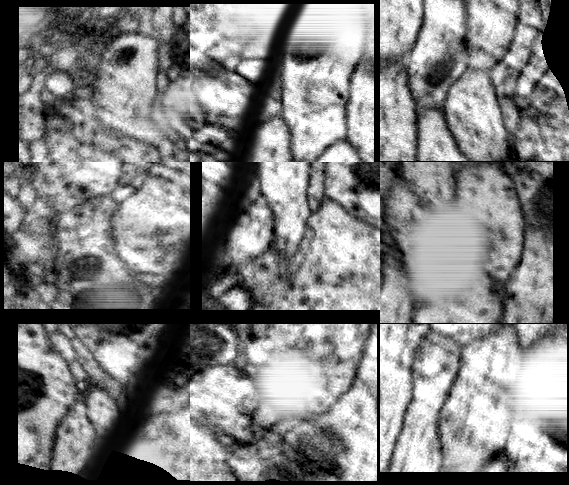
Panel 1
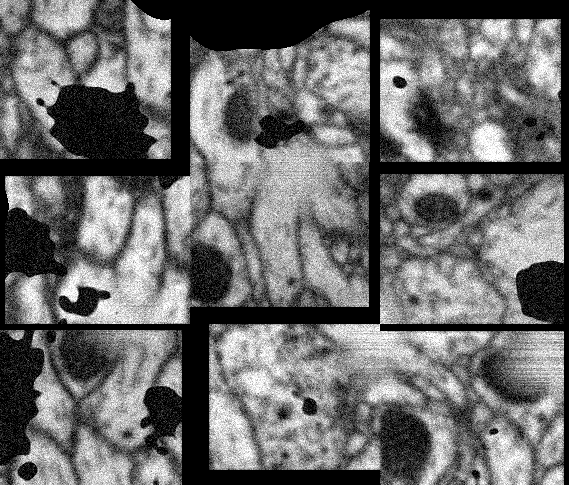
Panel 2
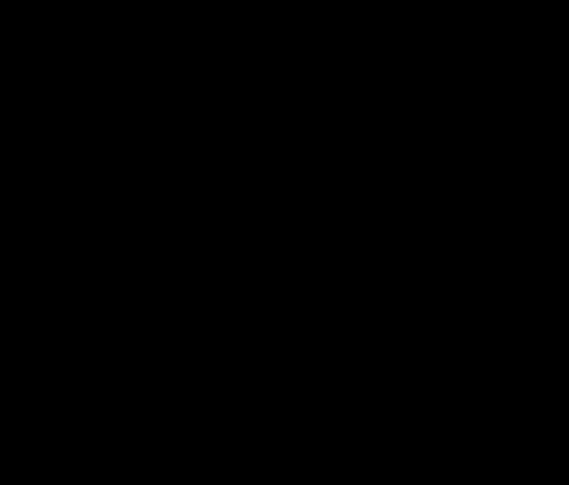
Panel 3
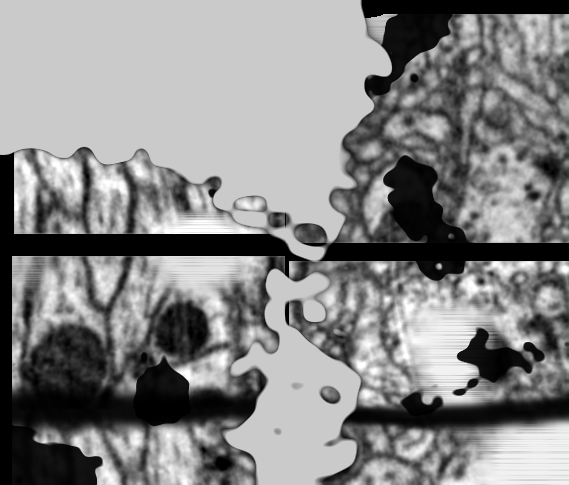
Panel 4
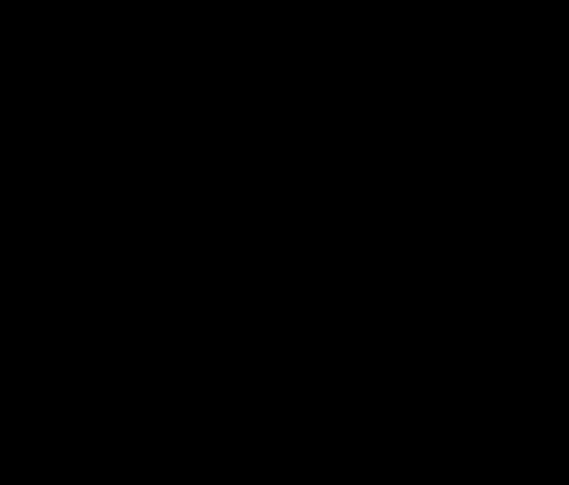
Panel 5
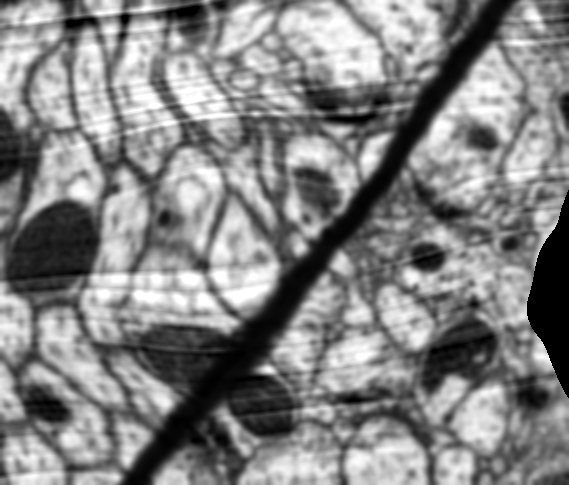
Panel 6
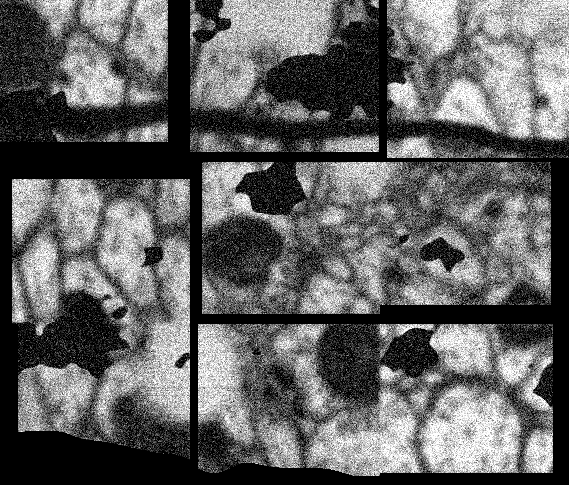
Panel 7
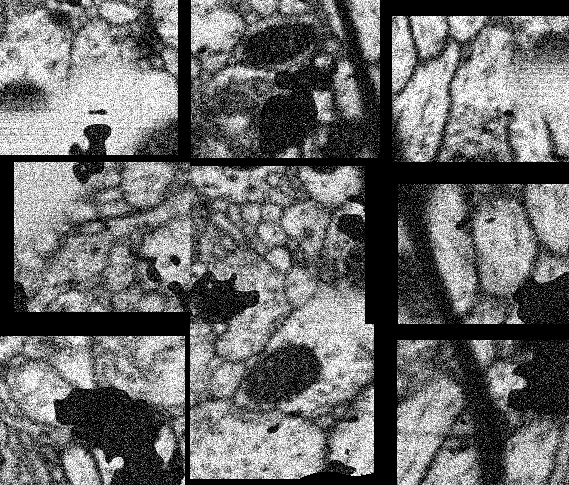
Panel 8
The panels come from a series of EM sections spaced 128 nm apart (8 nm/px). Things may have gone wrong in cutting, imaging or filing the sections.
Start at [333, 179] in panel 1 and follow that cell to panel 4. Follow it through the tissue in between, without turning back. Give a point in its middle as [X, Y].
[193, 321]

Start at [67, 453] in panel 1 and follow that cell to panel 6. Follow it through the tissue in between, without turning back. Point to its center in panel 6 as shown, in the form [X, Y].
[480, 422]

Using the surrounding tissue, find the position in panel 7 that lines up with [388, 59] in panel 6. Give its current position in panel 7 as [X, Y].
[461, 12]

